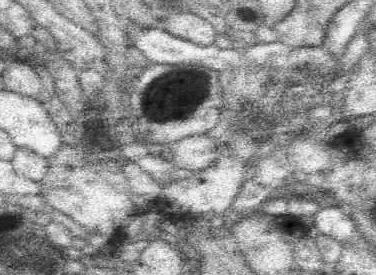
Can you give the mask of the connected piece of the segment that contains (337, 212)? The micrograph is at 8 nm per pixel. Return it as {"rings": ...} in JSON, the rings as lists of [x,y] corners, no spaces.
{"rings":[[[341,205],[321,206],[308,222],[318,228],[320,234],[326,234],[338,242],[346,242],[356,233],[352,216]]]}

